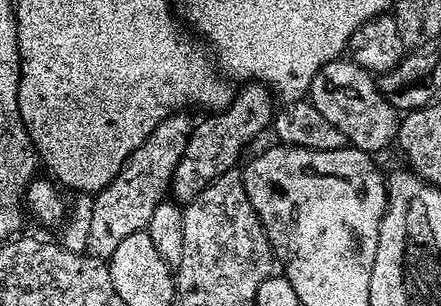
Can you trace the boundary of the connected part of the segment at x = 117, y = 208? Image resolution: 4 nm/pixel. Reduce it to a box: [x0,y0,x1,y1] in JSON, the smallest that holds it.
[86,110,193,261]

